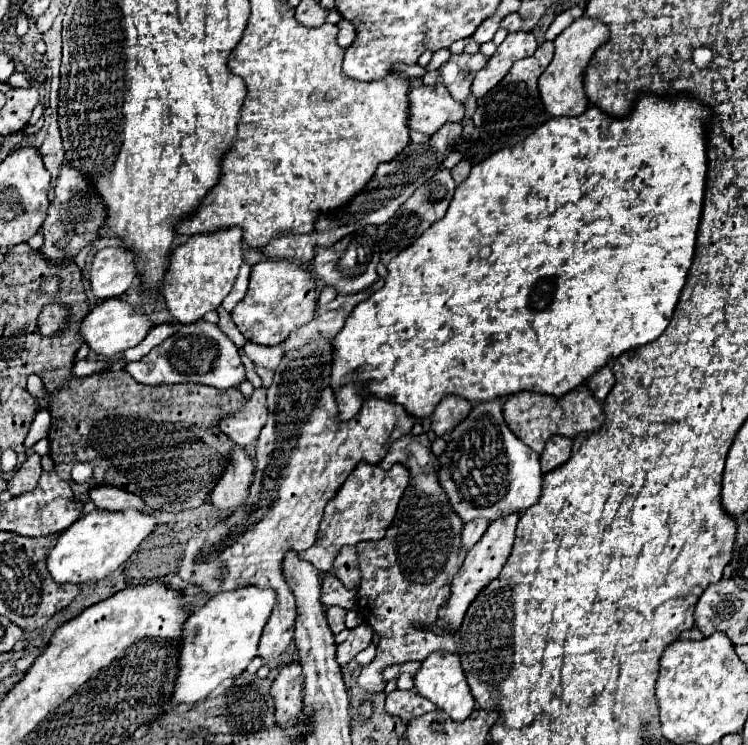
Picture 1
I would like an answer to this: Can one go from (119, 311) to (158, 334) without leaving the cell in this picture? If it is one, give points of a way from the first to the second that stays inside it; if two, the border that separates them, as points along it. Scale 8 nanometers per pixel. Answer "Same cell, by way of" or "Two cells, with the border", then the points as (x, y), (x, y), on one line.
Two cells, with the border (120, 358), (126, 350), (142, 342), (148, 335), (148, 332), (155, 326)

